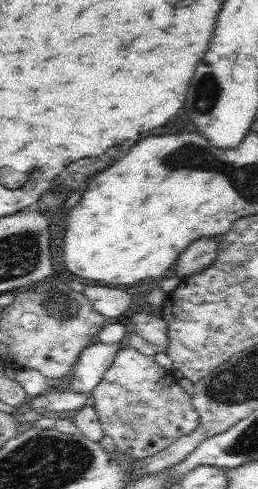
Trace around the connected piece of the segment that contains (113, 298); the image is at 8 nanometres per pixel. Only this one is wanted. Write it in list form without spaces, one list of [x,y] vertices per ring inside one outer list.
[[[88,286],[84,288],[84,296],[96,312],[103,314],[111,321],[126,312],[134,299],[132,294],[124,290],[106,288],[106,286]]]

